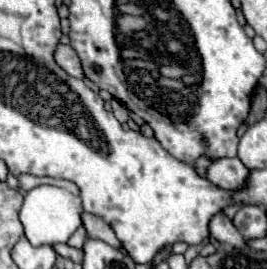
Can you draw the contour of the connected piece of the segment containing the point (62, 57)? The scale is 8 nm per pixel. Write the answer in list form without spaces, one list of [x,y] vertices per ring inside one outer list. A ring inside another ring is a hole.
[[[59,43],[57,49],[55,49],[55,61],[57,65],[67,71],[71,77],[77,77],[77,79],[83,79],[83,69],[81,69],[81,63],[79,63],[79,57],[75,53],[75,49],[71,45],[63,45]]]

